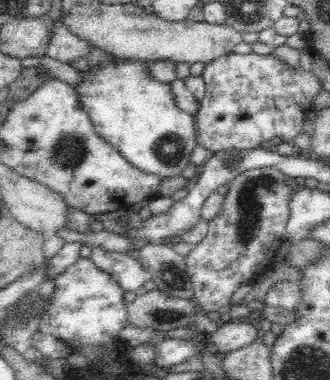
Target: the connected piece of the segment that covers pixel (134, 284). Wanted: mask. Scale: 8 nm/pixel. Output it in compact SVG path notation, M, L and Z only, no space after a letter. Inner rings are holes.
M82 242L91 250L90 260L104 272L110 274L125 292L142 291L144 282L151 279L151 274L141 265L135 255L116 251L104 251L99 246Z

